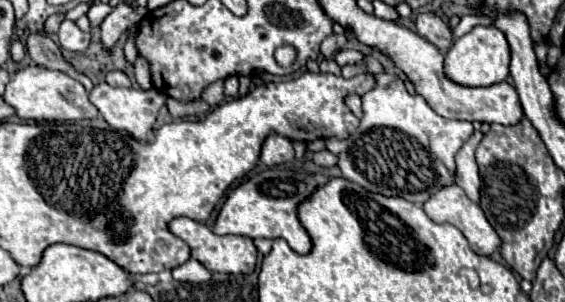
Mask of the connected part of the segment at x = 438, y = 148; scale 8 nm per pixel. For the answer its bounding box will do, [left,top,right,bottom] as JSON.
[326,74,474,204]

